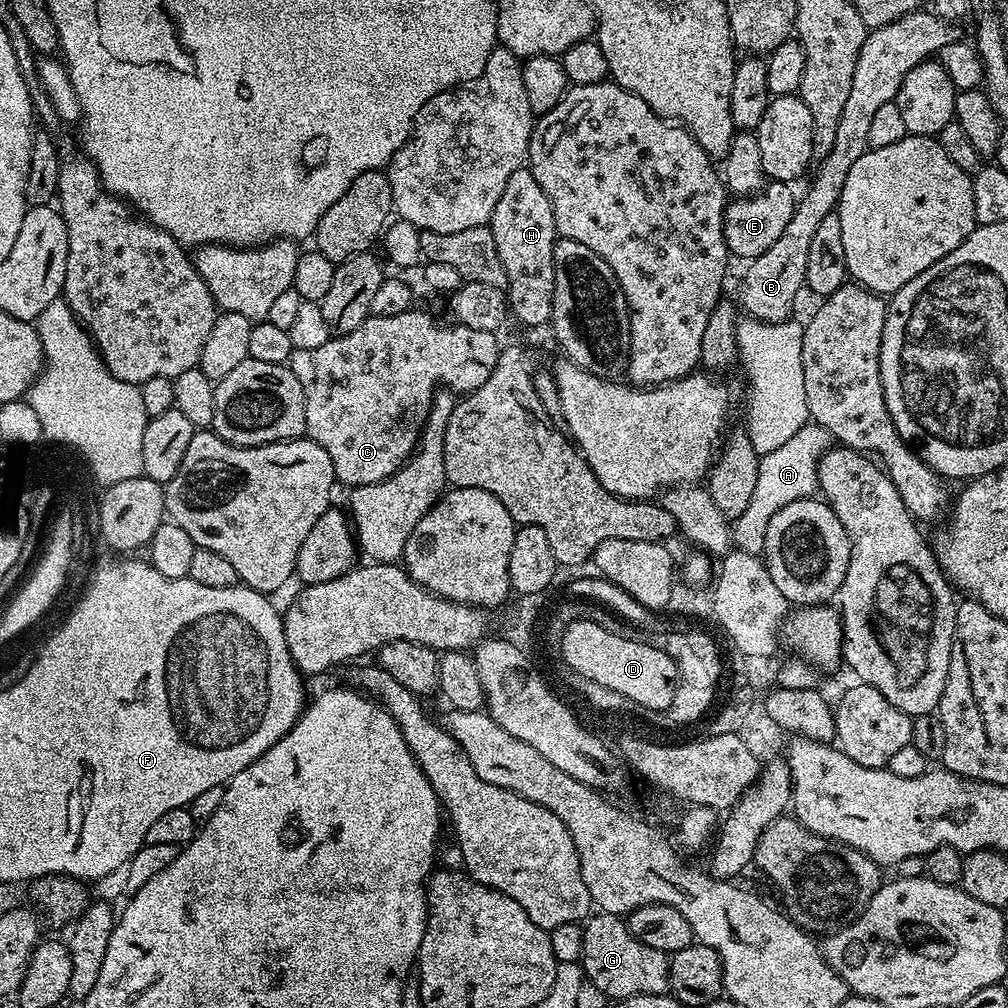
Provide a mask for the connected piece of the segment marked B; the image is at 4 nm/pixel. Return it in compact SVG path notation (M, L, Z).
M917 10L890 22L881 28L873 28L869 31L866 42L862 42L862 50L858 54L858 66L854 66L854 82L850 86L850 95L846 97L846 107L842 110L842 119L838 121L838 131L834 137L834 146L830 146L830 154L822 158L811 173L812 181L808 184L808 189L796 201L796 209L786 222L786 230L782 230L782 235L778 237L778 242L766 250L758 258L754 258L747 265L744 272L744 281L740 284L740 300L738 304L744 308L749 317L753 320L761 320L767 324L777 324L789 319L793 315L792 307L796 304L796 295L800 288L805 287L806 278L806 257L810 255L810 238L814 238L814 230L818 230L818 225L822 223L822 218L826 214L836 212L840 203L842 186L846 186L846 174L850 174L850 166L862 158L862 154L869 151L868 139L870 138L870 121L874 118L874 113L881 107L895 101L898 90L902 86L902 78L914 66L918 66L922 61L929 59L933 54L939 53L940 49L948 44L953 44L955 40L961 39L962 32L959 32L957 25L951 20L944 20L931 10Z

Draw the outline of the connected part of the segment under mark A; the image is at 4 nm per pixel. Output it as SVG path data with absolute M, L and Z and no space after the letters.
M809 422L804 425L802 430L798 430L798 434L794 434L794 438L788 439L783 446L778 446L778 450L770 450L770 454L760 457L758 483L754 485L754 494L750 497L750 506L746 506L746 510L742 510L742 514L738 514L738 518L731 521L730 524L731 543L734 545L735 551L763 557L766 546L766 526L770 526L770 518L774 518L774 514L778 514L778 510L782 510L782 506L790 506L790 502L807 500L817 495L820 486L818 466L820 460L828 452L828 449L833 447L833 444L831 434L821 424Z

